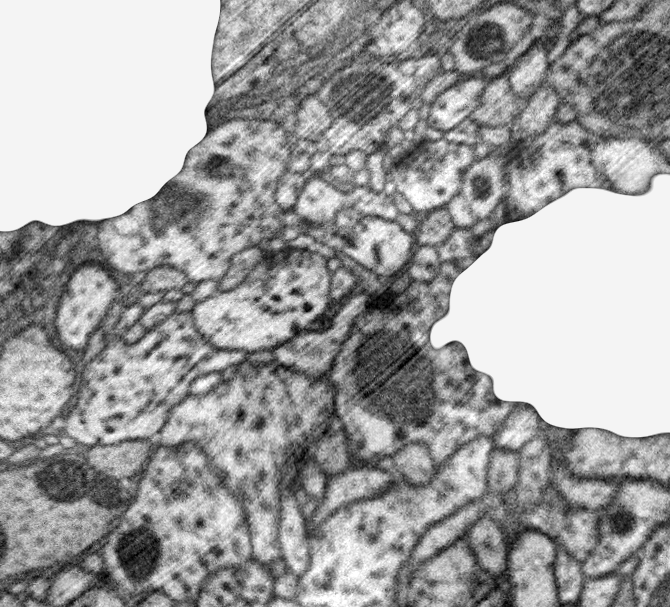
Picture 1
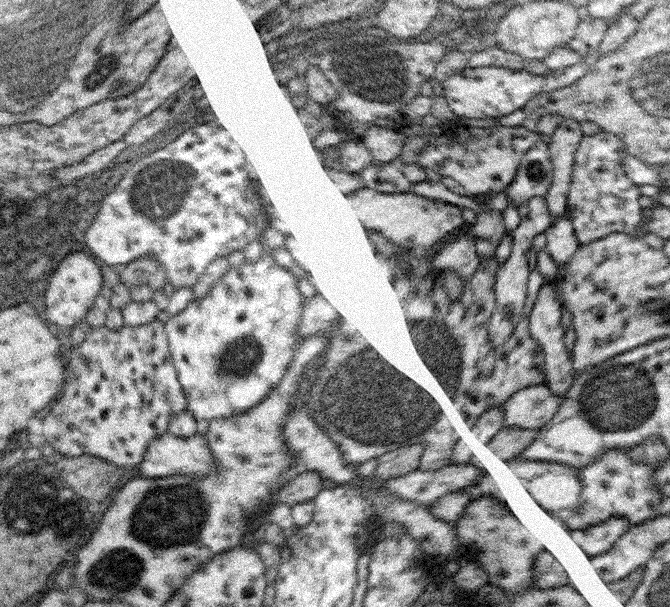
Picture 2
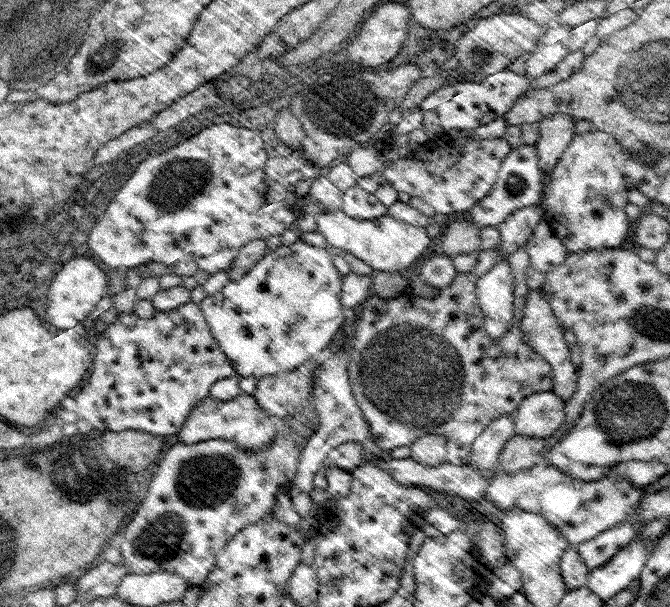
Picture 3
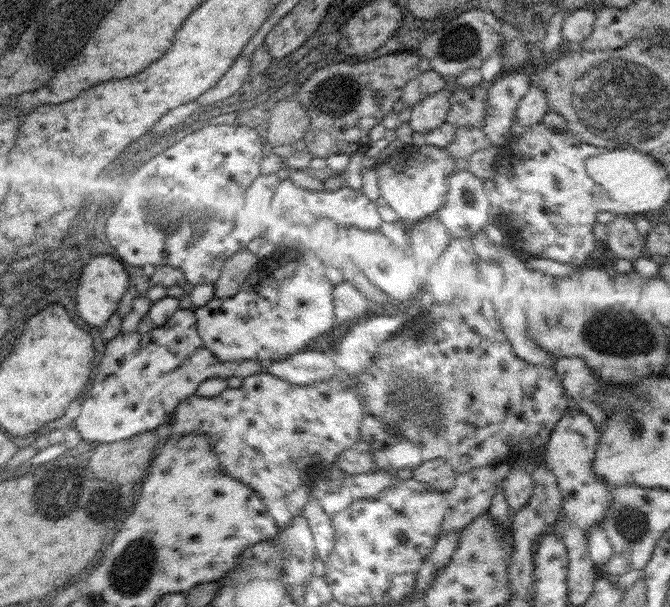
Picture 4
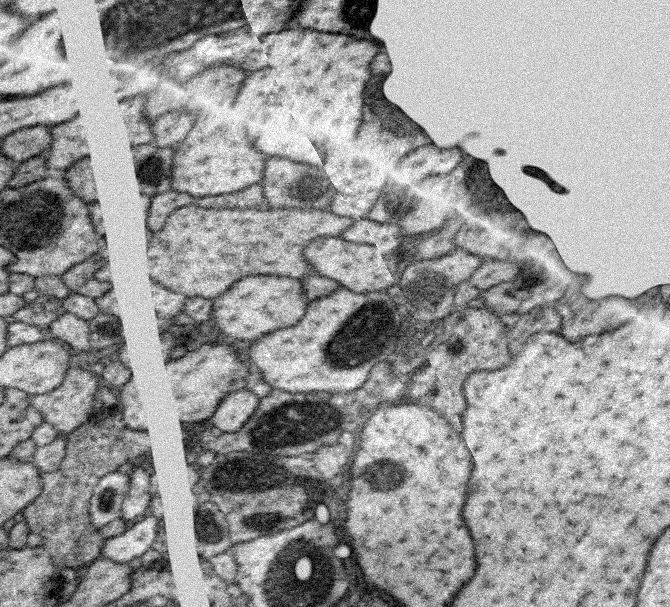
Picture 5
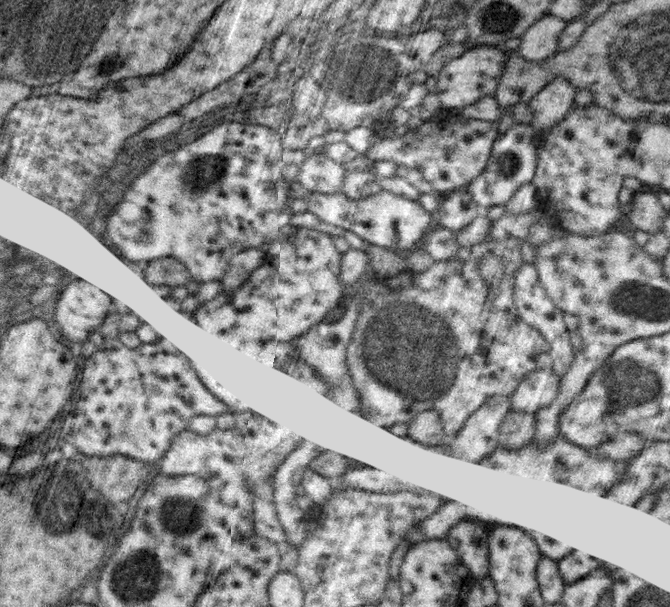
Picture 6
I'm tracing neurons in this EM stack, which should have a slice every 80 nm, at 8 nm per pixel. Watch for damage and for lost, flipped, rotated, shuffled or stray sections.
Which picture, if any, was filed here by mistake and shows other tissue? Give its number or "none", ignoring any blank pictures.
5

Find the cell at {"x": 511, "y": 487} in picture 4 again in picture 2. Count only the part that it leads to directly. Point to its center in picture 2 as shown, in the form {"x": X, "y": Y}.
{"x": 508, "y": 443}

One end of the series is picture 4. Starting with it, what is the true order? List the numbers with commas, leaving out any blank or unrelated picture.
4, 1, 6, 3, 2

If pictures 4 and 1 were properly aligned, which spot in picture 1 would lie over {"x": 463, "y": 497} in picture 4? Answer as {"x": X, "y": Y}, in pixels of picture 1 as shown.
{"x": 445, "y": 489}

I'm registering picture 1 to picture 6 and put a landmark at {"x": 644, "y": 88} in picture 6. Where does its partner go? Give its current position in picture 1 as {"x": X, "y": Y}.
{"x": 621, "y": 111}

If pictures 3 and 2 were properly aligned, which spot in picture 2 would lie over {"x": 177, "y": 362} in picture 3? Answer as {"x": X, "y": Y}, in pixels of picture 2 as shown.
{"x": 141, "y": 390}

